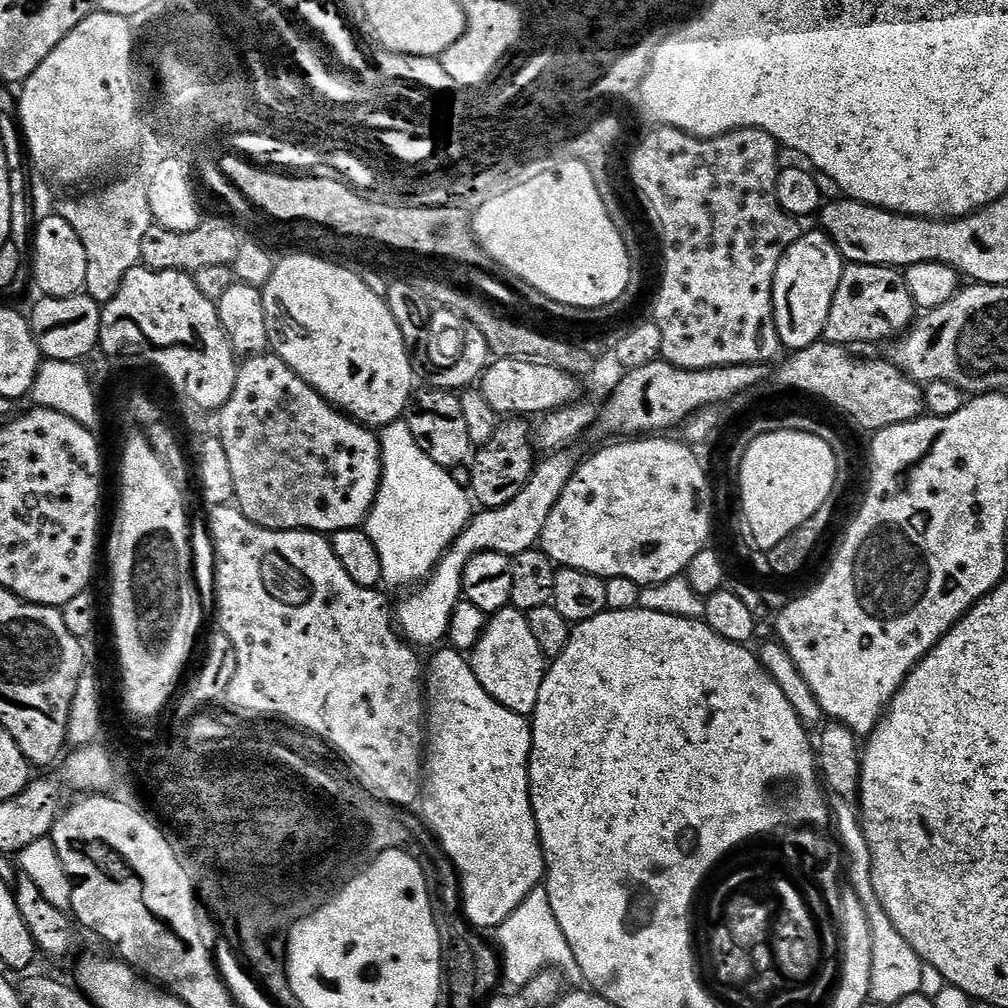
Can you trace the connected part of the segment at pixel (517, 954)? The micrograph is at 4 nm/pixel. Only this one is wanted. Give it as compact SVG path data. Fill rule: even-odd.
M547 887L535 888L522 902L522 906L518 906L518 910L514 910L514 914L510 914L510 918L500 924L498 935L502 976L505 981L509 980L513 984L513 989L524 988L539 972L545 970L555 970L569 981L581 979L574 950L570 950L570 942L566 942L566 934L562 934L562 926L558 926L558 918L554 918L554 910L550 910Z

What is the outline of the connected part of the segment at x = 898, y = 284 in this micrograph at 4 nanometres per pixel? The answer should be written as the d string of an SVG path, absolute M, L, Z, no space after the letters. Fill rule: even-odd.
M848 264L834 293L833 305L826 321L823 339L829 344L853 346L852 344L876 344L879 340L895 341L912 327L918 309L906 286L903 271L886 268L883 264Z

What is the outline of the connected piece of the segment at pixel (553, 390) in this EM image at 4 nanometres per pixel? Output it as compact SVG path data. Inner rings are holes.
M505 356L493 359L489 366L478 380L478 390L490 402L497 417L500 418L533 418L541 414L557 412L559 408L565 408L567 404L577 403L581 399L581 381L575 376L566 374L566 370L558 370L549 364L539 364L533 360L519 360L518 358L506 358Z

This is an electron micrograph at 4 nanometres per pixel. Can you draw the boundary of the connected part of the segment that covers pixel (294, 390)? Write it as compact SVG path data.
M261 354L247 357L237 367L234 394L230 394L230 402L226 402L218 409L219 416L220 432L218 432L218 438L222 442L222 450L226 450L226 459L230 461L230 478L234 478L234 490L236 491L234 500L240 513L246 518L250 518L250 522L279 532L331 534L347 528L360 528L367 521L368 512L374 506L376 495L380 489L380 475L384 469L379 435L373 429L353 420L348 413L335 408L326 397L319 396L301 376L294 374L294 370L290 370L290 366L286 366L286 362L282 362L280 356Z

